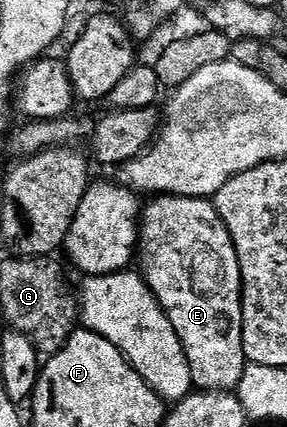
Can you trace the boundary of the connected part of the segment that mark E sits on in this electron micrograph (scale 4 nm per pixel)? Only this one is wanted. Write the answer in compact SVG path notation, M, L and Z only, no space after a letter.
M157 195L143 205L138 221L139 275L162 306L174 334L182 342L186 362L190 366L193 389L202 392L232 392L239 389L246 367L242 342L242 294L240 267L234 242L211 199L198 196Z

